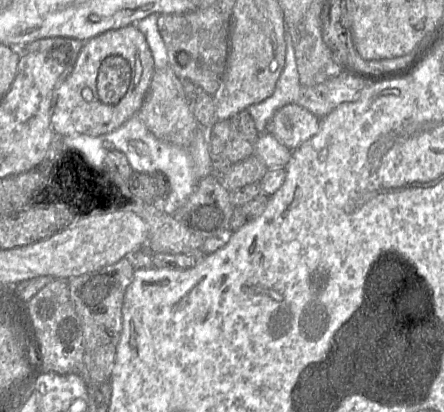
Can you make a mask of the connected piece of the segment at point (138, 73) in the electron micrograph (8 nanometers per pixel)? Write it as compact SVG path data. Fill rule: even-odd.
M135 24L106 31L84 42L72 72L55 89L51 127L55 135L101 136L140 110L155 72L145 35Z

